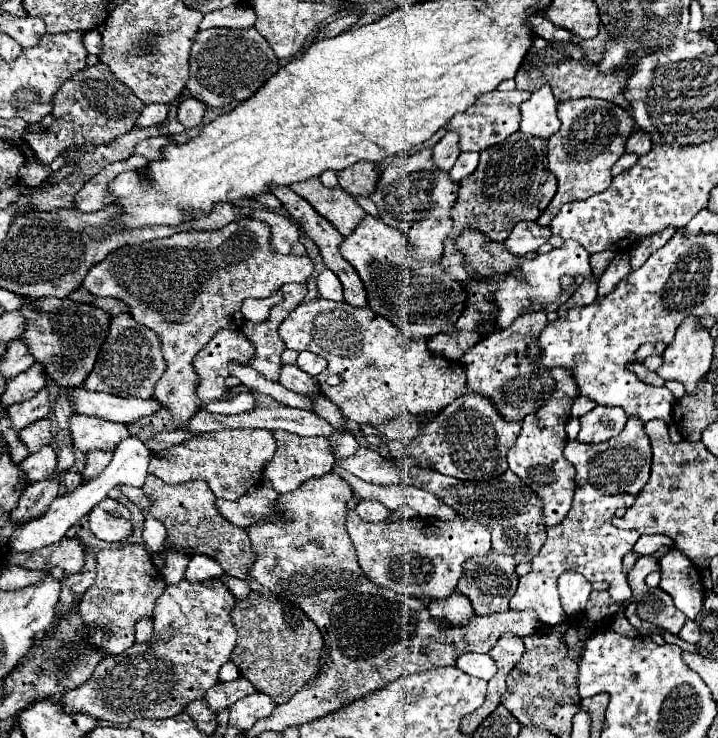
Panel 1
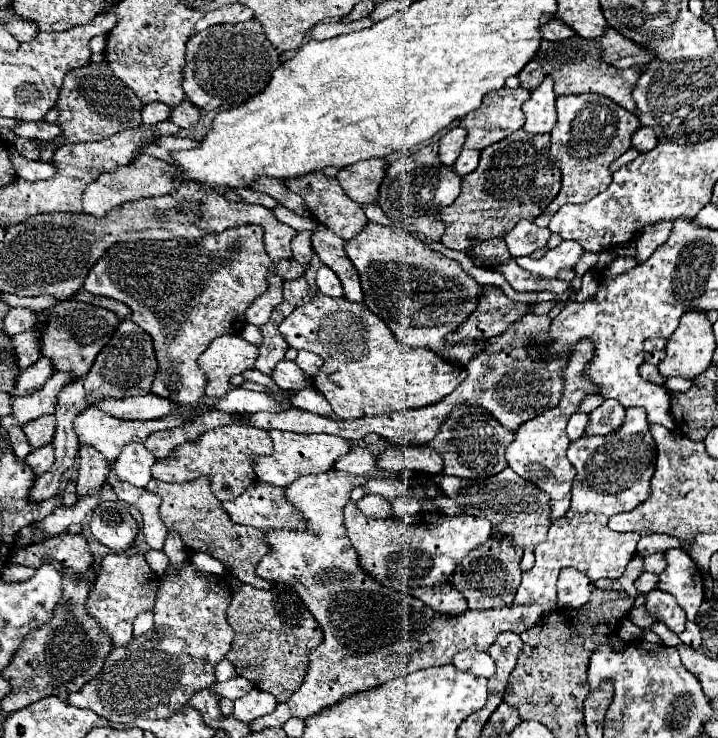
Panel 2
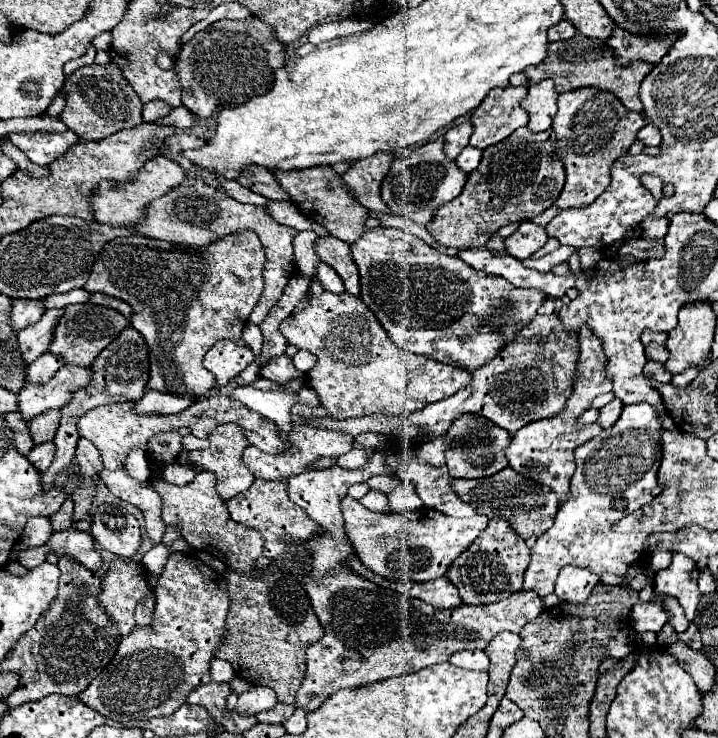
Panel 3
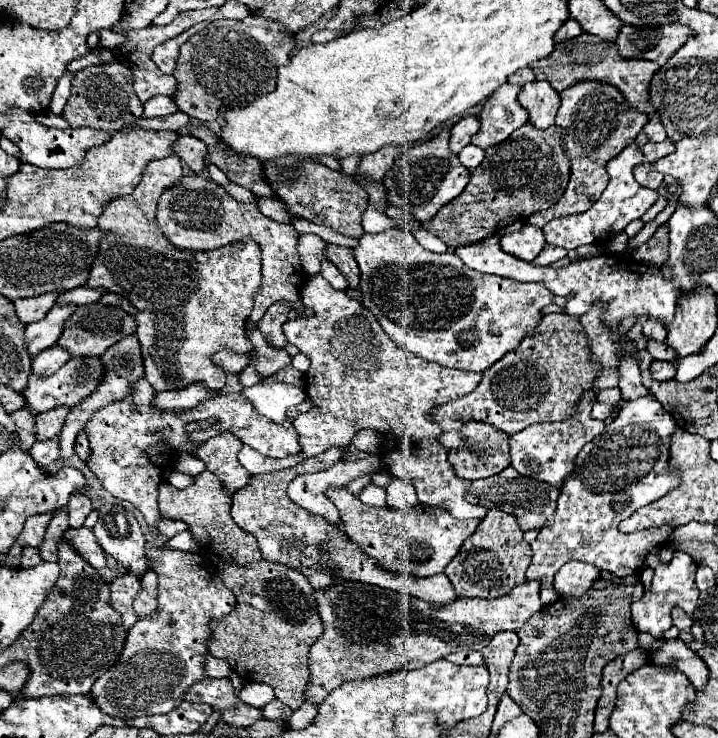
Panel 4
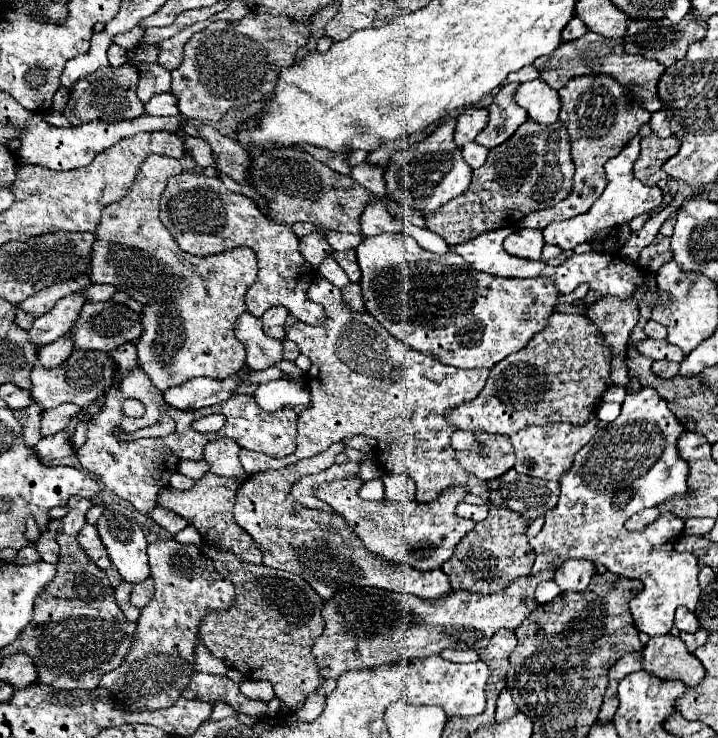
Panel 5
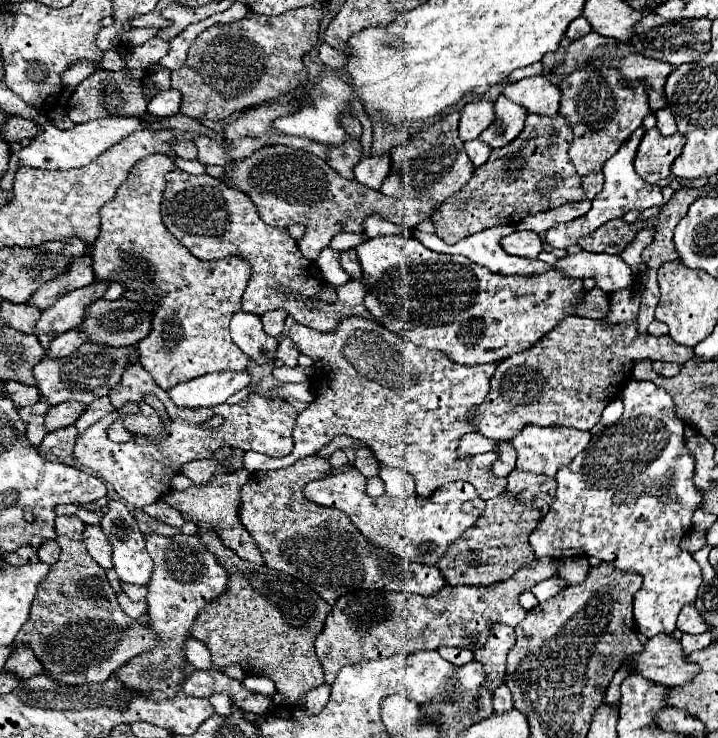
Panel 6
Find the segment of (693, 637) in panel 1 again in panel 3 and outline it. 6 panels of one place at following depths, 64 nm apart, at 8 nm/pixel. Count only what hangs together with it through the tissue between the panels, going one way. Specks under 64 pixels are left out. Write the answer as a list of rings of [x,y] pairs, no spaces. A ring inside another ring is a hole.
[[[692,622],[690,624],[690,628],[686,630],[686,632],[682,632],[682,634],[678,634],[678,640],[682,640],[682,642],[686,642],[692,650],[702,650],[702,640],[700,640],[700,630],[696,628],[696,624]]]

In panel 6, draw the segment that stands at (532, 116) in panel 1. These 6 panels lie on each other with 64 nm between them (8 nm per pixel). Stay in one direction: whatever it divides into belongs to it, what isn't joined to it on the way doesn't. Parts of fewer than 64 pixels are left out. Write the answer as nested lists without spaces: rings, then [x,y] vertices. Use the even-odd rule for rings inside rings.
[[[530,76],[502,86],[502,94],[540,116],[554,116],[560,104],[560,88],[544,76]]]

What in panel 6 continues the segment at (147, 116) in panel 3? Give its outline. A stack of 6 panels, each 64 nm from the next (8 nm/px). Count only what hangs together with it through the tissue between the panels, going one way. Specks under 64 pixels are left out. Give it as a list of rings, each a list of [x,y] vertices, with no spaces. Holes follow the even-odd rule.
[[[164,90],[164,92],[158,92],[156,96],[150,98],[148,102],[148,112],[152,112],[154,116],[172,116],[174,112],[180,110],[180,92],[176,90]]]

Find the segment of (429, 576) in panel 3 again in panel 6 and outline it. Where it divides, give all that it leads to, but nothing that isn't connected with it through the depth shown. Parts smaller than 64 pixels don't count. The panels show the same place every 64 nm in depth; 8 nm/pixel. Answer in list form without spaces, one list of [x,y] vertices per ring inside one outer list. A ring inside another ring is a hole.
[[[350,466],[348,472],[340,472],[336,476],[310,482],[304,488],[304,496],[314,504],[332,506],[346,512],[354,526],[364,536],[368,536],[372,544],[382,546],[400,558],[420,564],[434,564],[446,552],[446,548],[476,522],[478,512],[466,514],[462,510],[464,502],[470,501],[474,506],[485,506],[485,501],[479,497],[472,484],[464,480],[444,484],[444,488],[438,488],[428,498],[416,494],[406,498],[372,498],[366,494],[366,478],[354,466]]]

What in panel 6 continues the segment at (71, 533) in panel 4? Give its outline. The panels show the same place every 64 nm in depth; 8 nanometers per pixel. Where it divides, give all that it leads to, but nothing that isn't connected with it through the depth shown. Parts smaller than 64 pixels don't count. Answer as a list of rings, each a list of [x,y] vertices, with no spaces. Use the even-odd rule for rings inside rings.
[[[86,526],[84,530],[84,544],[90,552],[90,556],[102,566],[102,568],[112,568],[112,546],[108,540],[108,534],[100,526]]]

